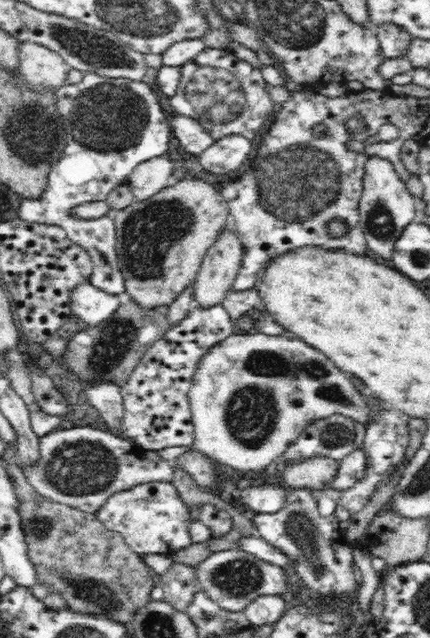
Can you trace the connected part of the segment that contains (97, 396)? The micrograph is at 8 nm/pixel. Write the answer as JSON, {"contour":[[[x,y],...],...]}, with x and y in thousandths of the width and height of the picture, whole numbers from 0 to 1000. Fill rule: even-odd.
{"contour":[[[214,602],[195,607],[209,632],[228,647],[251,672],[277,679],[293,650],[281,608],[253,602]]]}

